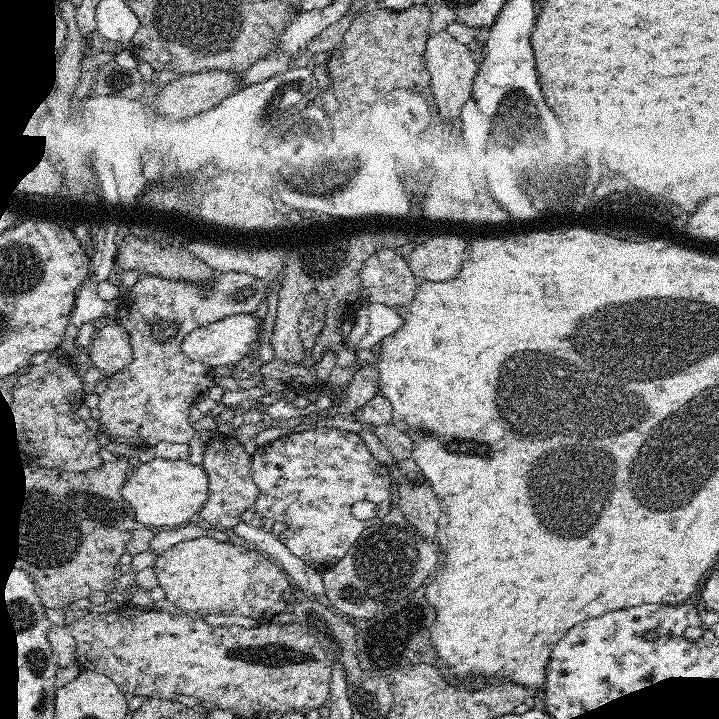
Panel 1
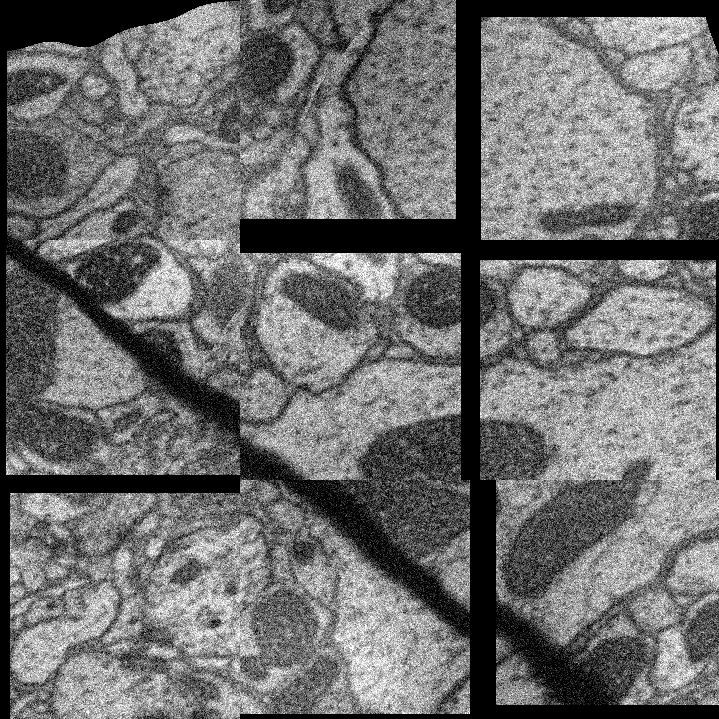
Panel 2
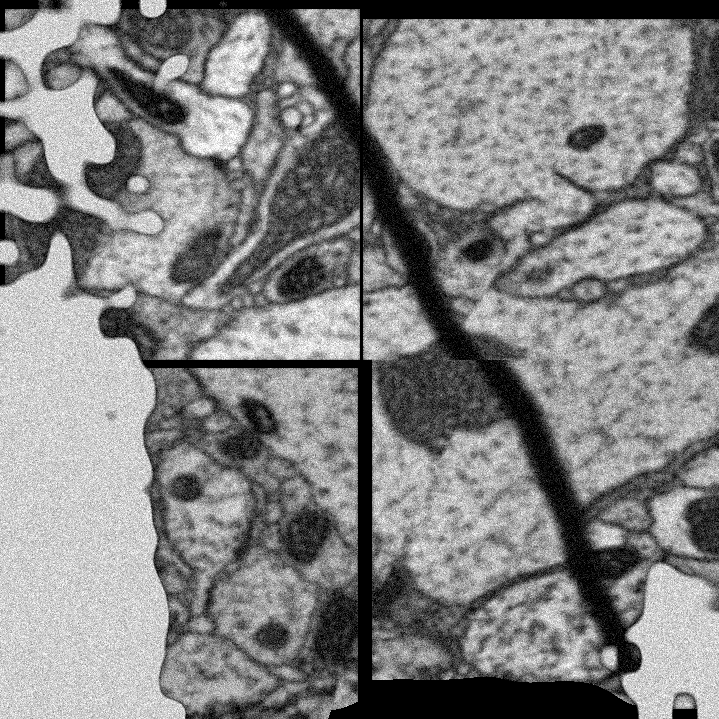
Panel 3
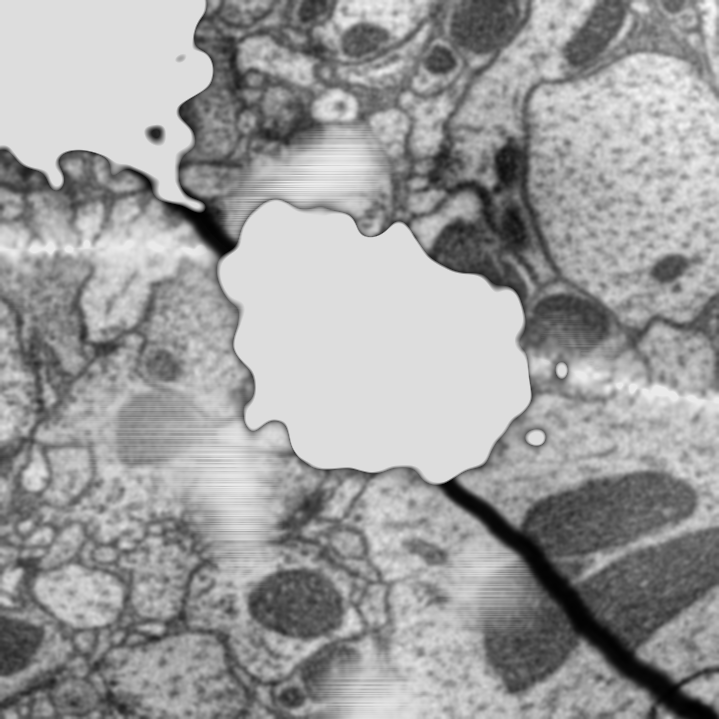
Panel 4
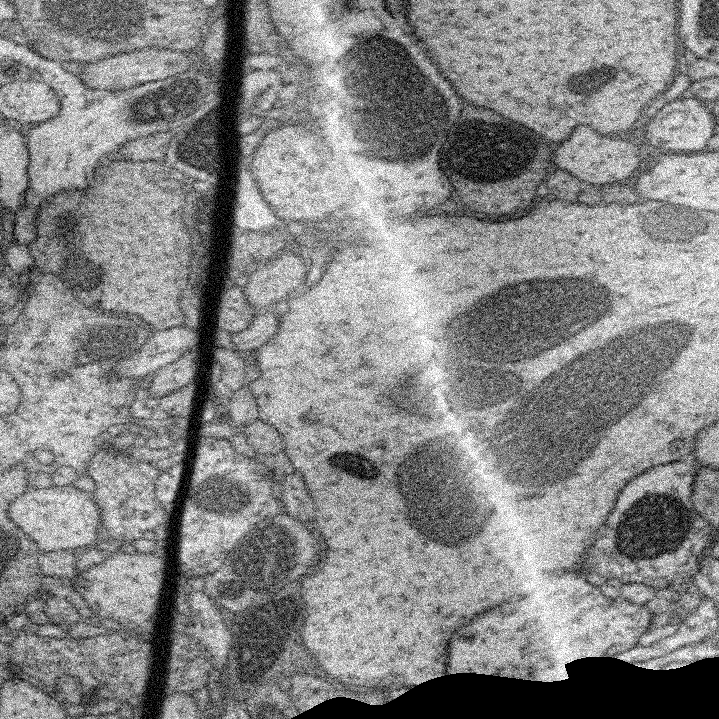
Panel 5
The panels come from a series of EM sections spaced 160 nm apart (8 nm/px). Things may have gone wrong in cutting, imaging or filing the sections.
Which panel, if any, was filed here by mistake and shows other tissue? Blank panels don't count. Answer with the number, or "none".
none

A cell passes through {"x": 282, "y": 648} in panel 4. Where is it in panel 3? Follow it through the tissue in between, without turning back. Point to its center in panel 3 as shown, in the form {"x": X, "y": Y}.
{"x": 210, "y": 515}

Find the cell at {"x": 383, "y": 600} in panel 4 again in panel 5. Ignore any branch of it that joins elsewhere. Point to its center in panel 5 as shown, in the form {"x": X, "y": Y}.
{"x": 295, "y": 492}

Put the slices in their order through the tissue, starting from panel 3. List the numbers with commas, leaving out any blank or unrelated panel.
3, 2, 1, 5, 4

